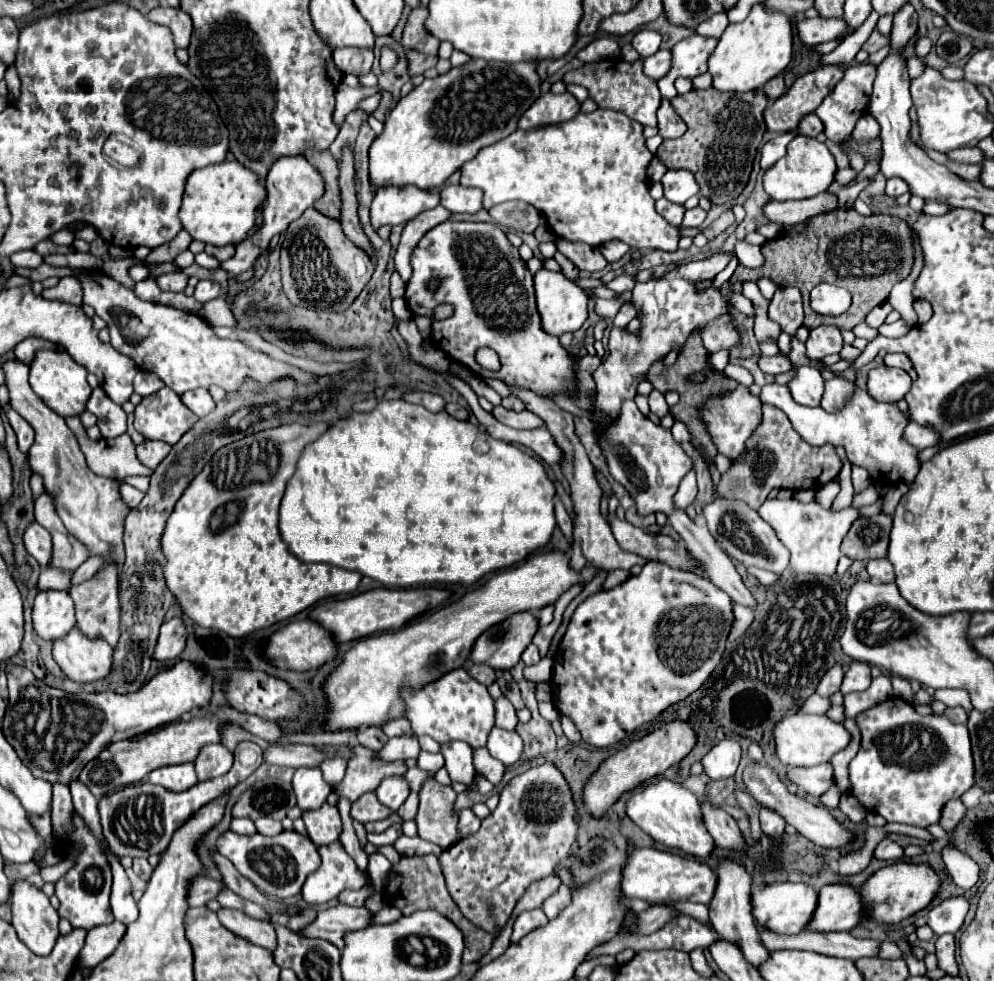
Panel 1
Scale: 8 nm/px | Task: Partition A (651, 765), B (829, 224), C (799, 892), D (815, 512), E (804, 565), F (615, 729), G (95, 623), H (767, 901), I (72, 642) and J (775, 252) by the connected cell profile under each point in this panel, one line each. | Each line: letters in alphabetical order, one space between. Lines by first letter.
A
B J
C H
D E
F
G
I

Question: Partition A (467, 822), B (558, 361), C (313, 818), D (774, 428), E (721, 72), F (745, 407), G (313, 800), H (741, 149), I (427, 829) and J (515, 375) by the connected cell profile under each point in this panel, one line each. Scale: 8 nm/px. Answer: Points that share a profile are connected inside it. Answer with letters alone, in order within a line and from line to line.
A
B J
C
D
E
F
G
H
I

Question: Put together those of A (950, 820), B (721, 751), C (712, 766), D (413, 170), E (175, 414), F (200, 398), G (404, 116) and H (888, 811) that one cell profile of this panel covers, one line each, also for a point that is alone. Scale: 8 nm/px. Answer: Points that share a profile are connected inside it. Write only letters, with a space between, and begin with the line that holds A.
A
B C
D G
E
F
H

